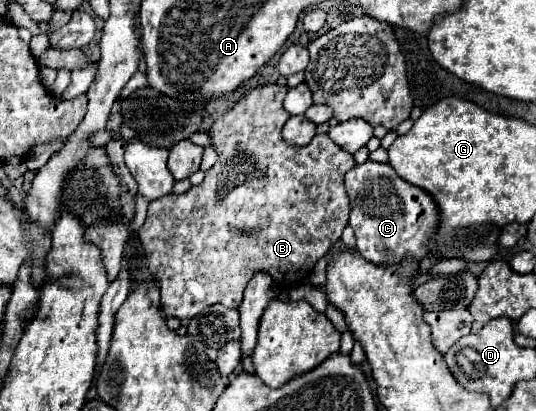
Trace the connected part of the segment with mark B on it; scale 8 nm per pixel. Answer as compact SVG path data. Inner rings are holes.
M263 85L263 87L257 87L253 89L251 93L247 93L245 97L241 97L241 101L229 109L227 113L223 113L209 129L209 135L211 135L211 147L217 151L219 159L217 163L205 171L205 179L199 187L191 187L187 193L183 195L165 195L157 201L151 201L149 203L149 211L147 211L147 221L145 225L137 231L145 251L147 251L147 259L149 259L149 267L155 269L155 275L161 283L161 305L163 305L163 311L167 317L177 317L177 319L193 319L195 315L199 315L205 307L209 305L215 305L215 303L221 303L225 307L239 307L241 305L241 299L243 299L243 291L249 283L249 279L255 275L255 273L267 273L273 277L273 281L277 285L299 285L315 267L315 263L327 255L329 247L341 239L341 233L347 225L347 219L349 219L349 197L345 193L345 187L343 187L343 177L345 173L355 165L355 159L351 153L343 151L341 147L337 147L327 134L316 134L309 145L305 147L295 147L295 145L289 145L283 141L283 135L281 135L281 129L285 125L285 121L289 119L289 113L283 109L283 99L285 99L285 93L287 93L287 87L281 87L281 85ZM245 165L253 165L255 169L255 177L251 179L243 179L243 169Z

